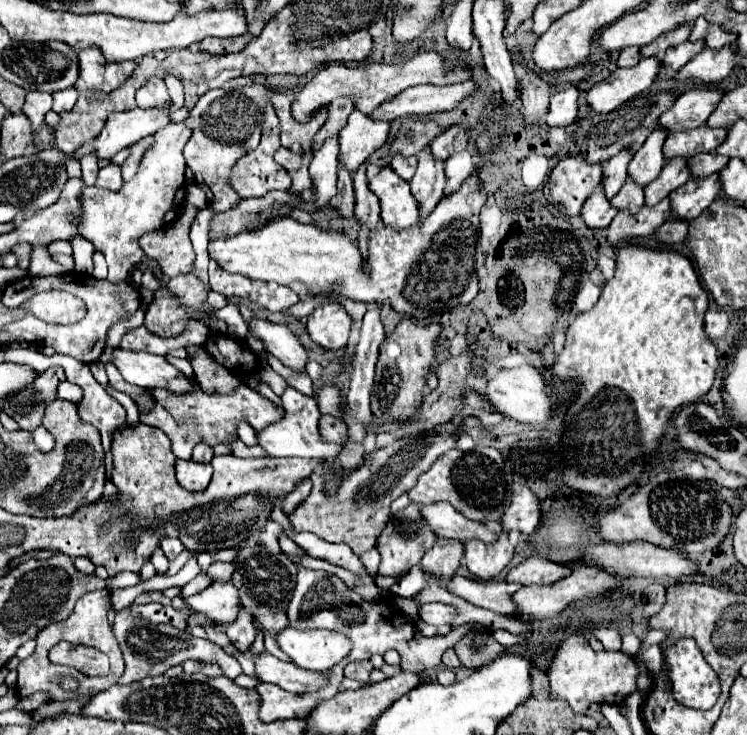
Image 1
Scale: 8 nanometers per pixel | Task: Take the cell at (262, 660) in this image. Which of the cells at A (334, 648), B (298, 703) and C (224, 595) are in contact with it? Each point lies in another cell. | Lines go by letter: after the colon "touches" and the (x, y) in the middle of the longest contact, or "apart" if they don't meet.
A: touches (305, 668)
B: touches (294, 692)
C: apart

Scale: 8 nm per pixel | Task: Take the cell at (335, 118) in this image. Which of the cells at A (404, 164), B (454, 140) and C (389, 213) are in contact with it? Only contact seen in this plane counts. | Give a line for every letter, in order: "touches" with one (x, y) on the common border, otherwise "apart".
A: apart
B: apart
C: apart

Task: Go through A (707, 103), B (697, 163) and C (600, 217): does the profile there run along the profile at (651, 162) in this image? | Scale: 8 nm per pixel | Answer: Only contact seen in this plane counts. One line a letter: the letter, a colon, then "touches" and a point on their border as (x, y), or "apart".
A: touches (664, 128)
B: apart
C: apart

